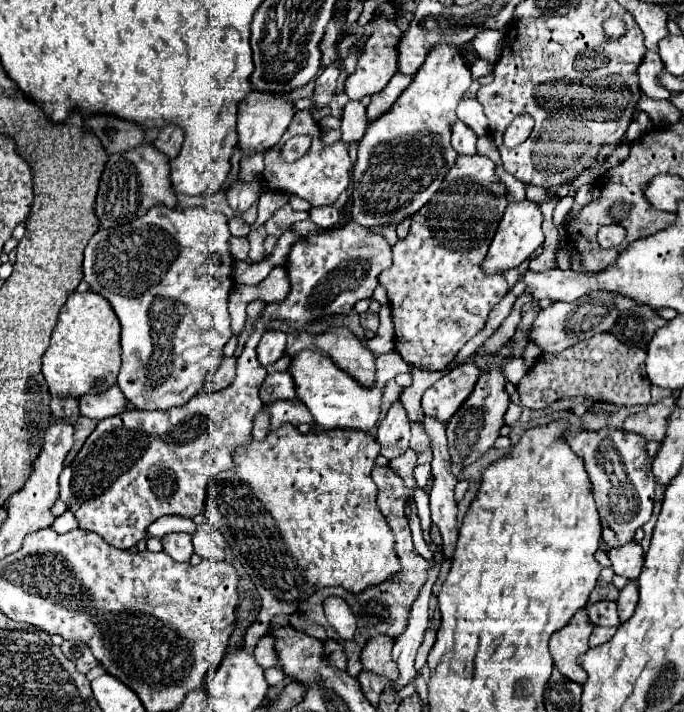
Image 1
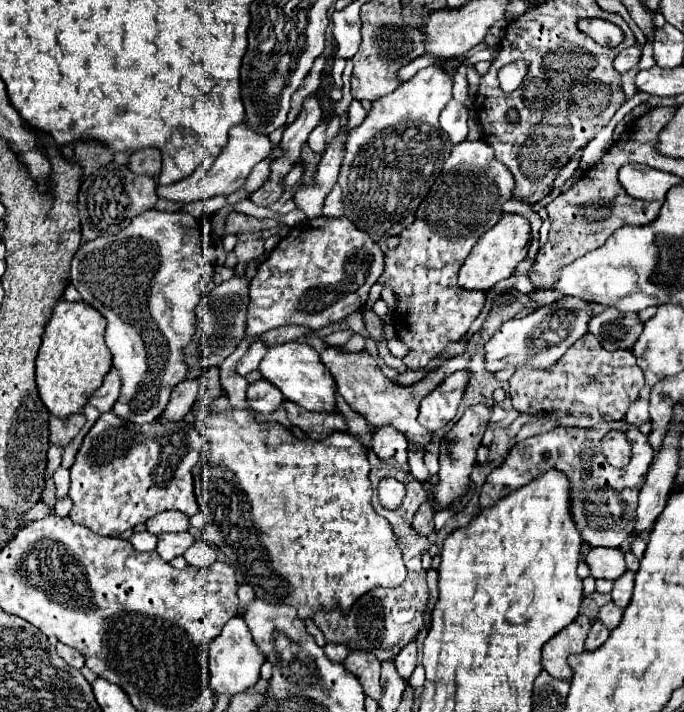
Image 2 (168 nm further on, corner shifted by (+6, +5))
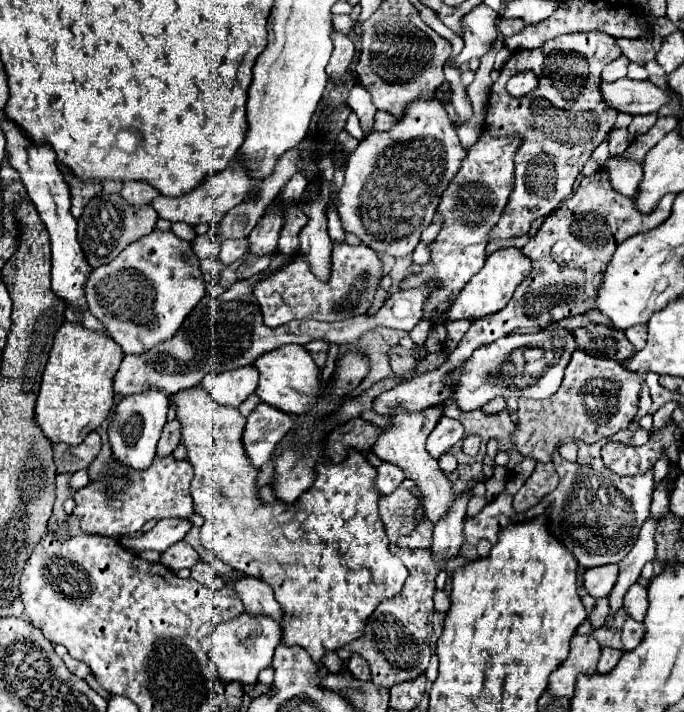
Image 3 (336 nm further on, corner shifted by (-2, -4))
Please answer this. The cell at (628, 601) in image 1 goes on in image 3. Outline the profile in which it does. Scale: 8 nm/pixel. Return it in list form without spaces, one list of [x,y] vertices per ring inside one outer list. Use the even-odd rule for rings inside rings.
[[[633,584],[623,598],[623,608],[633,620],[641,622],[647,612],[647,588],[643,588],[641,584]]]

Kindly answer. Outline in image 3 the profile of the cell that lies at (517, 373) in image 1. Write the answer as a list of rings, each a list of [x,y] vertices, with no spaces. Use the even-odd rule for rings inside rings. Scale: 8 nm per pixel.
[[[441,416],[441,420],[437,422],[437,426],[433,428],[433,432],[427,436],[427,450],[439,458],[441,454],[445,454],[451,446],[455,446],[459,440],[463,438],[463,424],[459,420]]]

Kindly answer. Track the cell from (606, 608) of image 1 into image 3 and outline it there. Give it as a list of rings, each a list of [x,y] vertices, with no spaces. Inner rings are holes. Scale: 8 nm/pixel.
[[[627,618],[623,628],[621,628],[621,642],[623,642],[623,648],[625,650],[633,650],[637,648],[637,644],[643,640],[643,624],[633,620],[633,618]]]

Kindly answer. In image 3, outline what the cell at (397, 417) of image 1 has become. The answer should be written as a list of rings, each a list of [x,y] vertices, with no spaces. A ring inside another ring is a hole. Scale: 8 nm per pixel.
[[[381,462],[381,466],[377,468],[377,488],[379,492],[393,492],[393,488],[397,488],[403,480],[405,480],[405,472],[403,468],[399,468],[397,464],[391,462]]]

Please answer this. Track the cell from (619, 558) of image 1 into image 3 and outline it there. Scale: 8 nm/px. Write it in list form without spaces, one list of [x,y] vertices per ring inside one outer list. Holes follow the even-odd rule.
[[[617,564],[587,568],[585,574],[583,574],[583,584],[585,584],[587,592],[593,598],[609,596],[611,590],[613,590],[613,586],[615,586],[615,582],[617,582],[617,572],[619,572]]]

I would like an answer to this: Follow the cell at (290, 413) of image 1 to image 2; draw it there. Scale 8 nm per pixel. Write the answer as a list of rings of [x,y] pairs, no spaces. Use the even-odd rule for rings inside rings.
[[[291,401],[283,403],[287,417],[293,425],[297,425],[301,431],[305,433],[319,433],[321,437],[333,433],[333,431],[347,431],[347,423],[343,419],[343,415],[339,411],[333,411],[333,415],[325,415],[325,413],[311,413],[305,411],[303,407],[297,407]]]

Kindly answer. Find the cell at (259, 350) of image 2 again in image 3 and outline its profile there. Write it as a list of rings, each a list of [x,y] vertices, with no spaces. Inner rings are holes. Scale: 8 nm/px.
[[[255,364],[221,374],[209,374],[203,380],[203,386],[219,404],[237,408],[257,388],[259,372],[253,366]]]

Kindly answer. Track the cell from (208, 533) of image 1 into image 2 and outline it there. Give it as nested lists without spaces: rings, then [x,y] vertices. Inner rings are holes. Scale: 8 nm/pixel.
[[[195,541],[185,553],[183,553],[187,565],[193,565],[193,567],[199,567],[199,569],[205,569],[205,567],[211,567],[215,563],[215,557],[217,557],[217,549],[207,545],[205,541]]]

